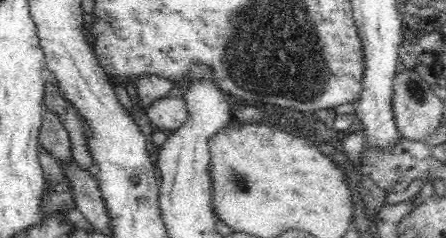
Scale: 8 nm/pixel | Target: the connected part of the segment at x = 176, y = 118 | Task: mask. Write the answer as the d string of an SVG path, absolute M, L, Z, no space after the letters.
M181 95L173 98L166 96L145 107L145 113L155 130L169 133L187 120L186 100Z

